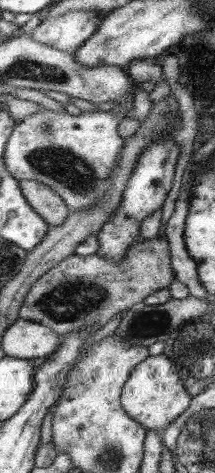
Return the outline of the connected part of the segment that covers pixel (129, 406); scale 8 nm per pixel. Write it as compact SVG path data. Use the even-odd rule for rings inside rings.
M164 354L149 355L130 372L128 381L121 391L124 411L142 427L160 431L170 425L191 405L192 396L186 391L182 378L174 362Z

